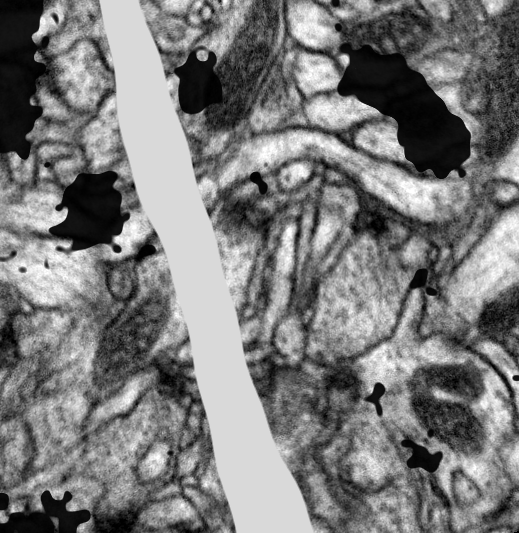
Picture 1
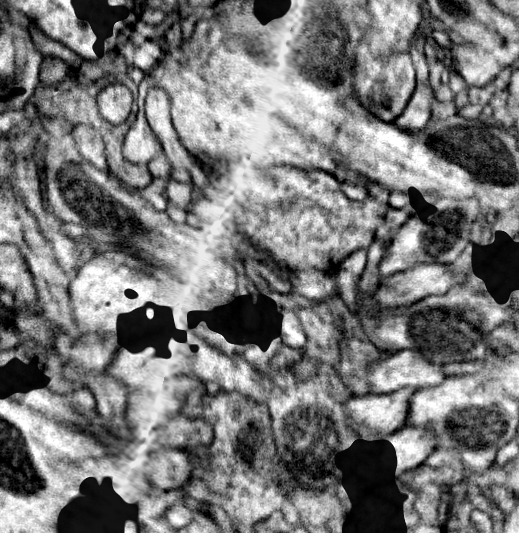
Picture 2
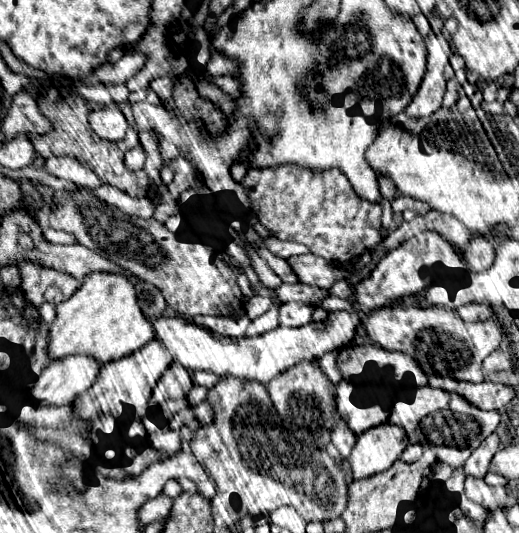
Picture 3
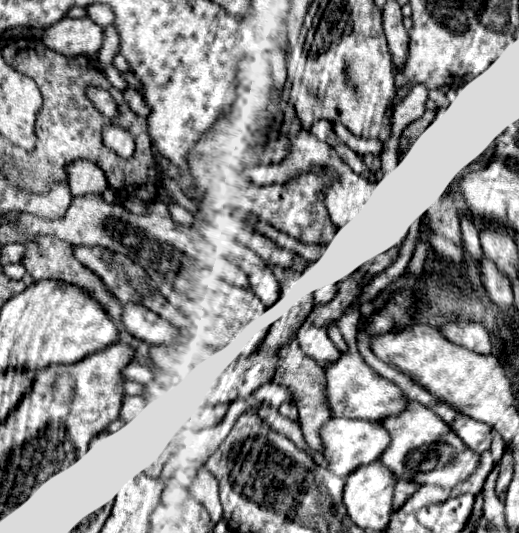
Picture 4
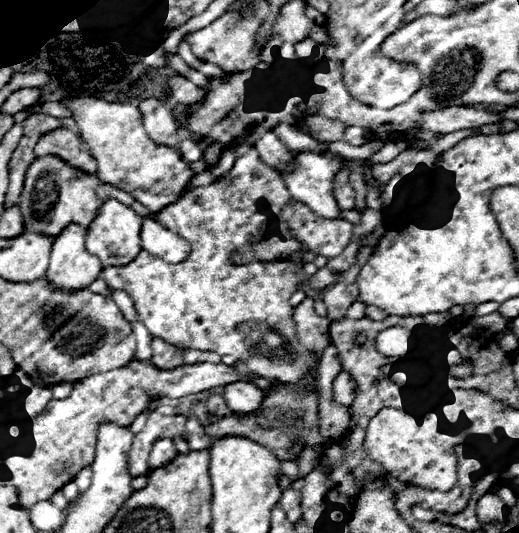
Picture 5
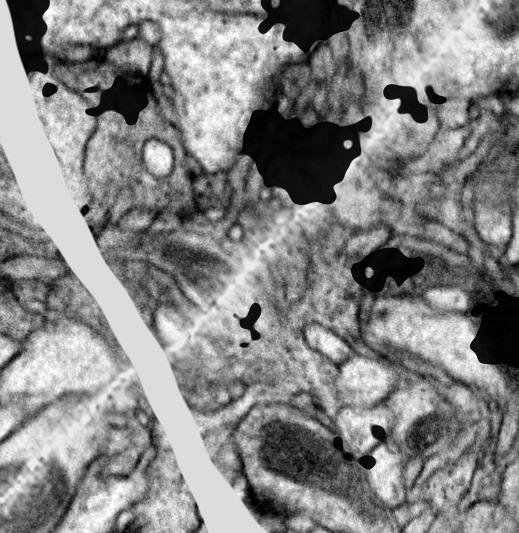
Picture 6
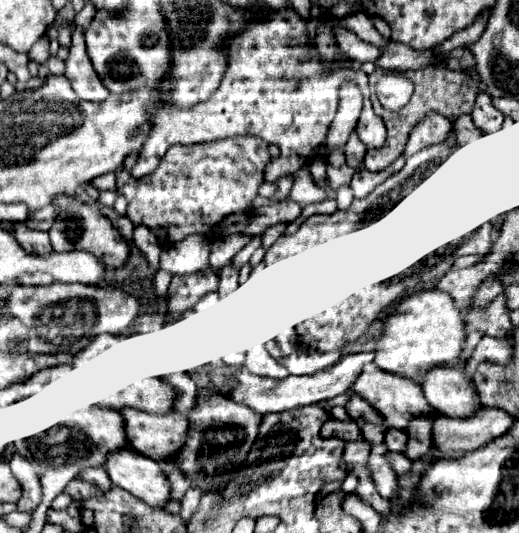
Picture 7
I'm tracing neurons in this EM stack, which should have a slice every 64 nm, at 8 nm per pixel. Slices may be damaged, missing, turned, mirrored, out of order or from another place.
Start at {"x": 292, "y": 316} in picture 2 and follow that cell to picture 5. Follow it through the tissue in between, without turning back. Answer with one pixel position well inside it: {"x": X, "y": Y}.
{"x": 154, "y": 240}

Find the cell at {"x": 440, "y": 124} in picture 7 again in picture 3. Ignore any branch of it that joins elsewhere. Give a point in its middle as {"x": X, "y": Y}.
{"x": 67, "y": 168}

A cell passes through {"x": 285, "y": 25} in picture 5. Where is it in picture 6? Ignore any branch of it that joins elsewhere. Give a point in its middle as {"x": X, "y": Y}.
{"x": 486, "y": 124}

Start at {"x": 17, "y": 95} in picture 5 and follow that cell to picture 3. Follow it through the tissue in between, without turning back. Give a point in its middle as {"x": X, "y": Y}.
{"x": 476, "y": 465}

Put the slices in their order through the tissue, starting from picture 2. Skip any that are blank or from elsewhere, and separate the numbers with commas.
2, 7, 3, 1, 4, 6, 5

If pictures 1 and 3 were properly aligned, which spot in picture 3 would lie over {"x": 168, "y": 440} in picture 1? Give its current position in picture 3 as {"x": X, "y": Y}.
{"x": 135, "y": 144}

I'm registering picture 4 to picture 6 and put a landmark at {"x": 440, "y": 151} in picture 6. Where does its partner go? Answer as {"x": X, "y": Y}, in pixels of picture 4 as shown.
{"x": 406, "y": 139}

